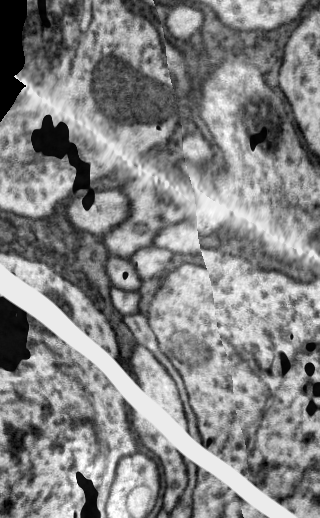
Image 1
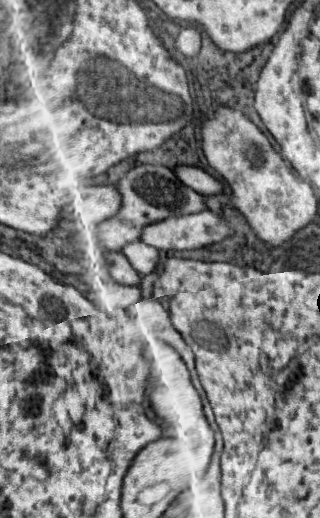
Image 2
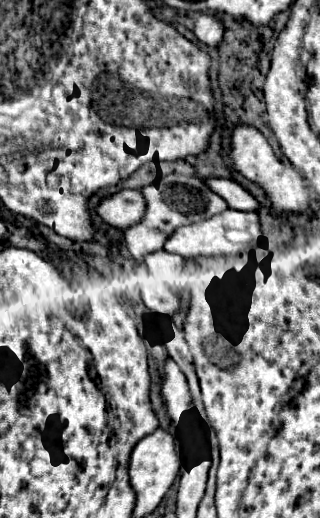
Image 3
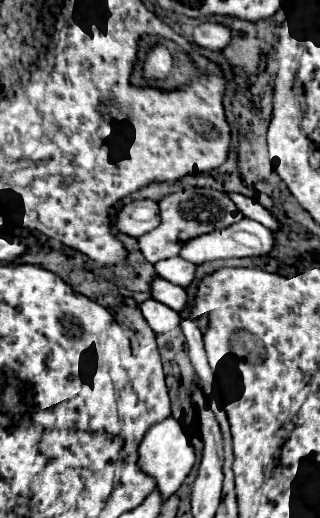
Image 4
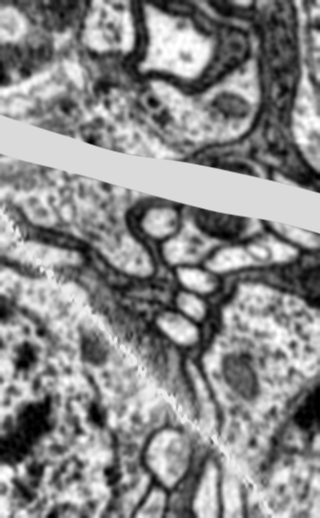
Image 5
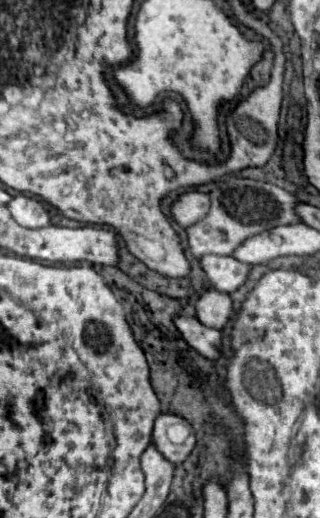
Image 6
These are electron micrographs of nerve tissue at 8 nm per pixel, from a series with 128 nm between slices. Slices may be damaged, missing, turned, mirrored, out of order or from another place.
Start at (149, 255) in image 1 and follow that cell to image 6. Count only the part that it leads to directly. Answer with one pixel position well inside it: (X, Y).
(225, 274)

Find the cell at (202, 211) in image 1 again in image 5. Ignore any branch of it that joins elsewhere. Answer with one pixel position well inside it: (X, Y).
(267, 251)

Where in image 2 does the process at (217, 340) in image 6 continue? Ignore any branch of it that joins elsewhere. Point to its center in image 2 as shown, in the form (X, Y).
(120, 298)

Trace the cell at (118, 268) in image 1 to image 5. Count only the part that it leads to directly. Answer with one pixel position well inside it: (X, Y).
(194, 307)

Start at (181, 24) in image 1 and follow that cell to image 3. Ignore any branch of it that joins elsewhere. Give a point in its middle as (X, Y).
(208, 30)

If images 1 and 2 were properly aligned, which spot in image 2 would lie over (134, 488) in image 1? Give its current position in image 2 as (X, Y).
(145, 483)

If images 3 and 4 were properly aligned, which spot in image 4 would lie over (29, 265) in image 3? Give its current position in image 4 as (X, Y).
(23, 271)

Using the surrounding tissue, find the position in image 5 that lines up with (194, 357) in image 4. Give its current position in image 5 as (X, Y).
(175, 371)

